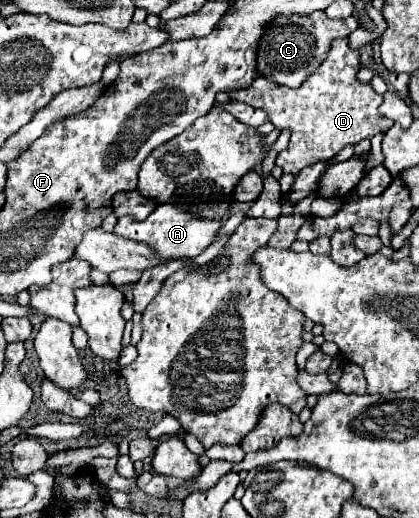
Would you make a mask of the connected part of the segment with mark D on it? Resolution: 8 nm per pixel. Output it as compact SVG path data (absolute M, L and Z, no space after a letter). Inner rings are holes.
M336 38L328 56L302 82L302 86L288 88L258 76L252 86L232 90L228 96L230 100L266 110L268 122L272 122L278 132L290 130L288 148L276 156L276 166L280 166L284 172L298 174L306 166L330 160L348 144L358 144L360 140L372 138L378 132L384 134L394 124L378 114L382 96L376 94L370 84L364 84L356 78L360 68L360 52L350 48L348 38Z

